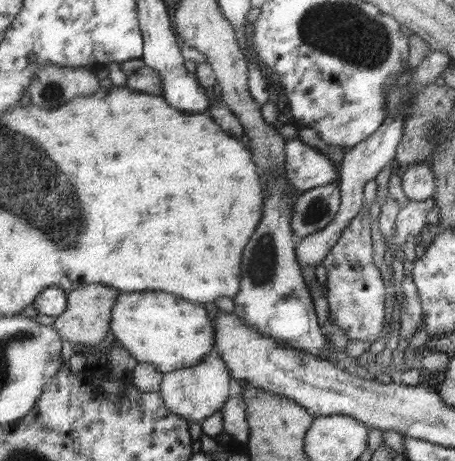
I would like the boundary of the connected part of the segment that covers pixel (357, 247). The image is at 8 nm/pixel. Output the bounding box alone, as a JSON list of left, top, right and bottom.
[321,204,385,343]

